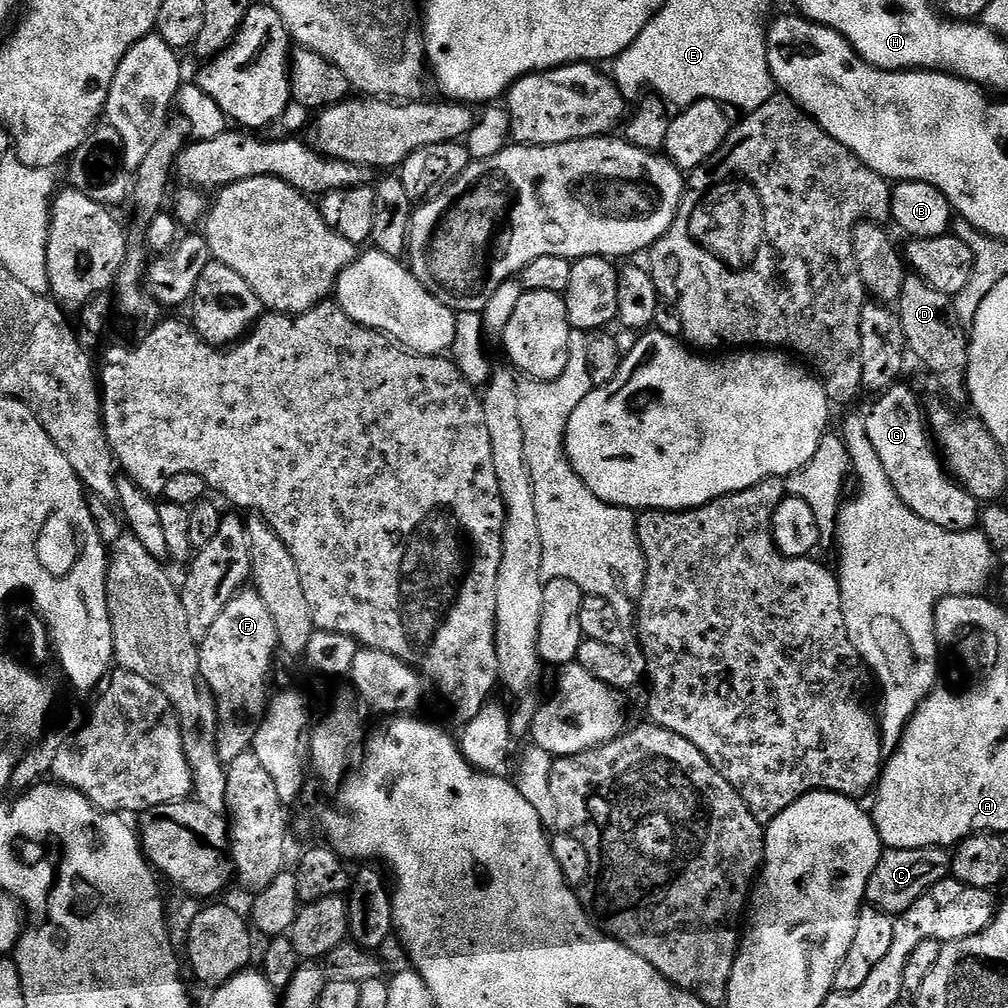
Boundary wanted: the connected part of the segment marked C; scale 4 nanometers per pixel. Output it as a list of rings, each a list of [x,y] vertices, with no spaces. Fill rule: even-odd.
[[[922,846],[918,850],[898,850],[884,848],[878,858],[878,866],[874,866],[874,874],[870,874],[870,882],[864,891],[864,899],[869,905],[895,918],[901,916],[926,890],[938,886],[938,882],[949,879],[952,871],[952,858],[947,848]]]

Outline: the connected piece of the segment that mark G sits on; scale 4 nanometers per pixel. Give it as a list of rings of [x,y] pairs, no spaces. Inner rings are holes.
[[[907,383],[896,384],[890,390],[879,393],[876,400],[869,406],[868,412],[863,413],[866,434],[870,434],[870,443],[874,445],[874,450],[878,458],[882,458],[882,466],[886,466],[886,478],[894,486],[898,498],[918,514],[926,522],[934,526],[942,526],[951,532],[970,532],[980,523],[981,509],[978,502],[961,485],[957,484],[951,476],[948,475],[941,457],[935,451],[928,449],[928,440],[930,444],[930,429],[926,419],[925,405],[920,405],[920,400],[916,397],[916,392],[912,388],[907,388]]]

